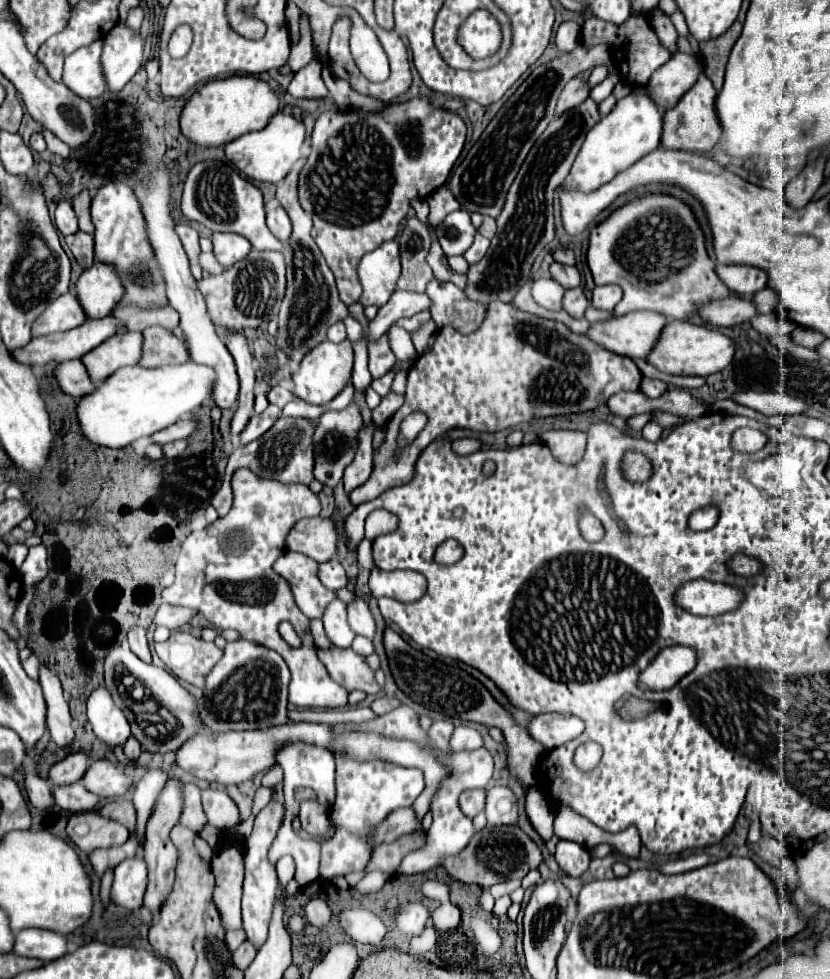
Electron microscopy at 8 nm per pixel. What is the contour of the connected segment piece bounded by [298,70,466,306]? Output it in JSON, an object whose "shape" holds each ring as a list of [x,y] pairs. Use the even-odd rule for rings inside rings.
{"shape":[[[324,72],[324,84],[336,104],[360,106],[354,114],[318,116],[312,130],[312,152],[298,176],[300,206],[314,220],[314,240],[334,272],[340,300],[350,306],[362,296],[358,262],[382,242],[394,240],[410,200],[440,188],[458,160],[466,124],[454,112],[432,106],[428,98],[388,106],[362,96],[348,82]]]}

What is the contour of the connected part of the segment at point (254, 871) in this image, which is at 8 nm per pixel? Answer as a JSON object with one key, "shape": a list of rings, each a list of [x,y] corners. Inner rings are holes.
{"shape":[[[270,802],[266,808],[260,810],[260,814],[254,820],[254,830],[245,844],[244,851],[244,894],[242,894],[242,922],[244,922],[244,932],[246,940],[254,942],[256,948],[260,948],[266,942],[268,936],[268,924],[270,924],[270,914],[272,914],[272,904],[274,904],[274,892],[276,892],[276,870],[268,862],[268,848],[272,846],[278,830],[282,824],[282,804],[280,802]]]}

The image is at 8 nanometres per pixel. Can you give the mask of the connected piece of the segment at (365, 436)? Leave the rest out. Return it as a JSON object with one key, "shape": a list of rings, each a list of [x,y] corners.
{"shape":[[[376,424],[362,426],[362,434],[358,440],[358,454],[354,456],[354,462],[344,470],[344,490],[350,494],[356,486],[364,484],[372,472],[372,436],[376,432]]]}

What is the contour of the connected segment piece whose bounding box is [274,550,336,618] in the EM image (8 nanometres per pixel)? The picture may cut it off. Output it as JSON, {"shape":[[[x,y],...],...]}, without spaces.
{"shape":[[[286,550],[286,554],[274,562],[274,572],[290,582],[294,600],[308,618],[322,618],[328,602],[336,598],[334,592],[326,590],[316,576],[318,562],[304,554]]]}

